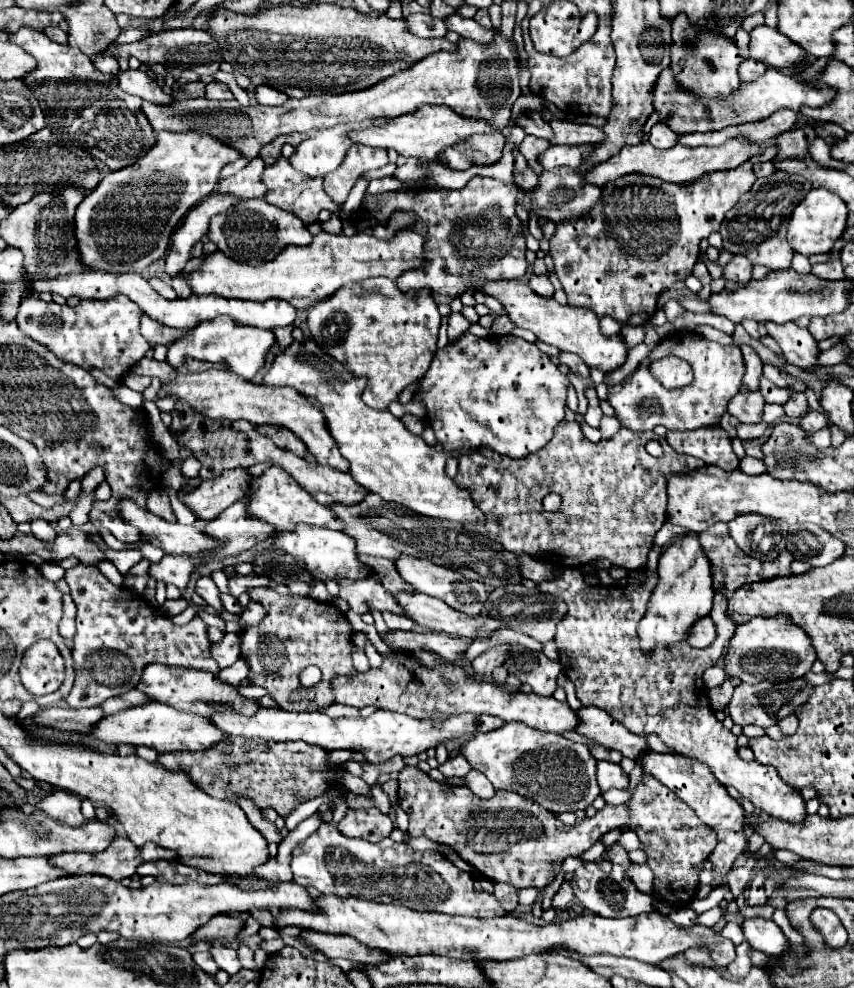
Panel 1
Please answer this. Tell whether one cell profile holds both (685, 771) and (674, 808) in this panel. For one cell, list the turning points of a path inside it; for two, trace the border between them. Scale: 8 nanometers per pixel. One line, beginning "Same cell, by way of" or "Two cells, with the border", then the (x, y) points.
Two cells, with the border (645, 774), (653, 775), (660, 783), (668, 787), (670, 791), (673, 791), (680, 799), (683, 799), (684, 803), (707, 826), (714, 829), (718, 842)

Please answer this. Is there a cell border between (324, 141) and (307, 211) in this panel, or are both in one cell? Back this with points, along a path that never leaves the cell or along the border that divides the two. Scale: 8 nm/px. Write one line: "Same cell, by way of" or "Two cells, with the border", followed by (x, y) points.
Two cells, with the border (287, 159), (290, 162), (290, 165), (294, 167), (294, 169), (297, 169), (298, 171), (305, 173), (306, 175), (308, 175), (308, 177), (323, 177)

